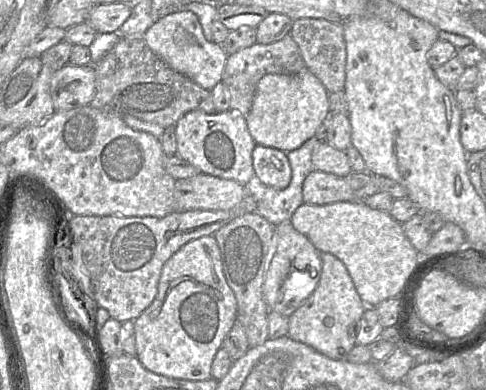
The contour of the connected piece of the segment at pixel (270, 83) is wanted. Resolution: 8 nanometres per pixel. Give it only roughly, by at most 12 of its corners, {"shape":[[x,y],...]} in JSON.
{"shape":[[307,68],[266,74],[246,124],[256,144],[288,153],[330,115]]}

